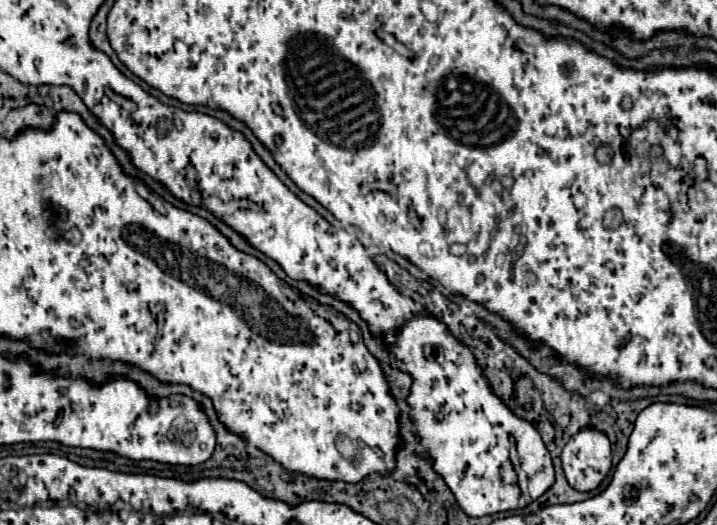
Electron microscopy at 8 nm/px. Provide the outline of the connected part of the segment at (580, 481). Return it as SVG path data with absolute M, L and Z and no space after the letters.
M584 429L566 443L560 459L570 487L594 491L612 469L610 441L600 431Z

